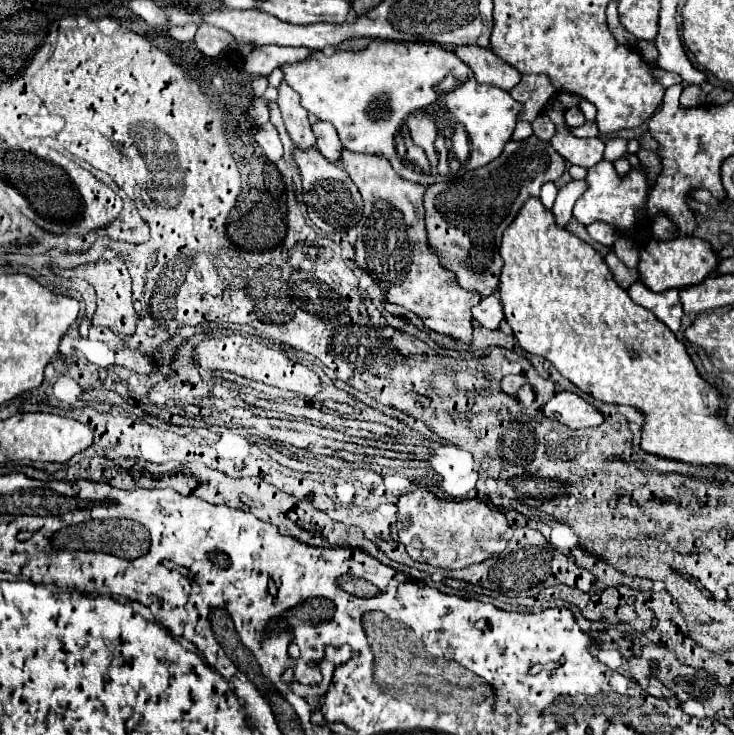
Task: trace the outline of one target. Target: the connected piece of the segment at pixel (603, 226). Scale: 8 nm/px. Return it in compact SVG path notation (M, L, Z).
M596 221L596 223L588 225L586 231L590 233L590 237L592 237L594 241L598 241L598 243L602 243L602 245L608 245L608 247L612 247L614 241L618 239L618 231L616 231L612 225L608 225L608 223Z

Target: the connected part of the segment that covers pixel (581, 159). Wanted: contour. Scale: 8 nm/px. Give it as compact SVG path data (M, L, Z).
M552 97L546 107L546 115L554 121L556 125L556 135L550 139L552 147L572 165L580 165L586 169L592 169L598 161L602 161L604 155L604 143L598 137L592 139L578 139L572 135L566 127L564 119L564 107L560 105L558 97Z

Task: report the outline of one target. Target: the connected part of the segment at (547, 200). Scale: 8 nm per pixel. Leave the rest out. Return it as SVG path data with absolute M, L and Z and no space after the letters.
M544 183L542 193L540 193L540 201L544 203L544 207L546 207L546 209L552 209L554 199L556 199L556 193L558 193L558 189L556 189L556 185L554 185L554 183Z

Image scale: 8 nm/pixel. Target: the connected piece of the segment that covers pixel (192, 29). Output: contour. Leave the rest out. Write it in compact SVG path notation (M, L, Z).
M184 25L184 27L172 27L170 31L168 31L168 35L172 37L172 39L176 39L176 41L192 41L194 39L194 35L196 35L196 25Z

